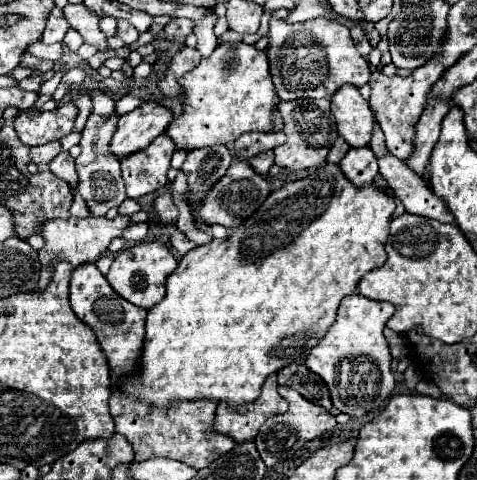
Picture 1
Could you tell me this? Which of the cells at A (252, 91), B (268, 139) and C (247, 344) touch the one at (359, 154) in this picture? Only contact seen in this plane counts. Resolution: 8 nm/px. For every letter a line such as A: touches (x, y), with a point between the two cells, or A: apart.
A: apart
B: apart
C: touches (351, 180)

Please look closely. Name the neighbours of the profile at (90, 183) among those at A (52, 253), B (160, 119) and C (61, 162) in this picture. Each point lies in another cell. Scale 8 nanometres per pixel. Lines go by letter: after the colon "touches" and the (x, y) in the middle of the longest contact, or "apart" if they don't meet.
A: touches (98, 217)
B: touches (110, 141)
C: touches (76, 172)

